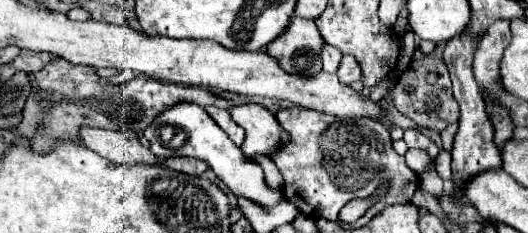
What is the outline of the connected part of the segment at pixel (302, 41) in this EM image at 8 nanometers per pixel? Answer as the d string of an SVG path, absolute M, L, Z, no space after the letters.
M292 18L288 30L268 44L266 54L276 58L290 74L318 74L322 70L320 50L324 40L312 20Z

